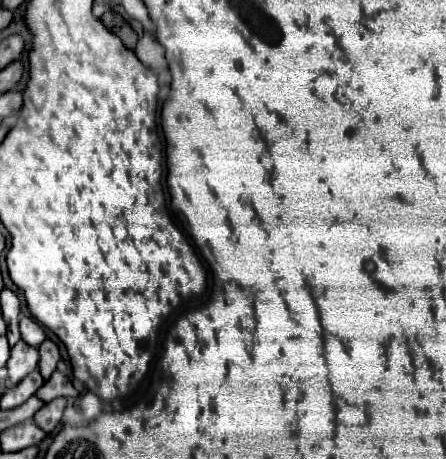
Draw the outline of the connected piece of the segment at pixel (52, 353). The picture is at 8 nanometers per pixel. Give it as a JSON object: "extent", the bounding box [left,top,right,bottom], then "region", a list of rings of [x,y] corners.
{"extent":[38,340,60,380],"region":[[[44,340],[38,350],[40,350],[40,366],[38,366],[38,370],[40,370],[42,378],[48,380],[52,376],[52,372],[56,370],[56,364],[60,360],[60,352],[58,352],[58,346],[52,340]]]}

